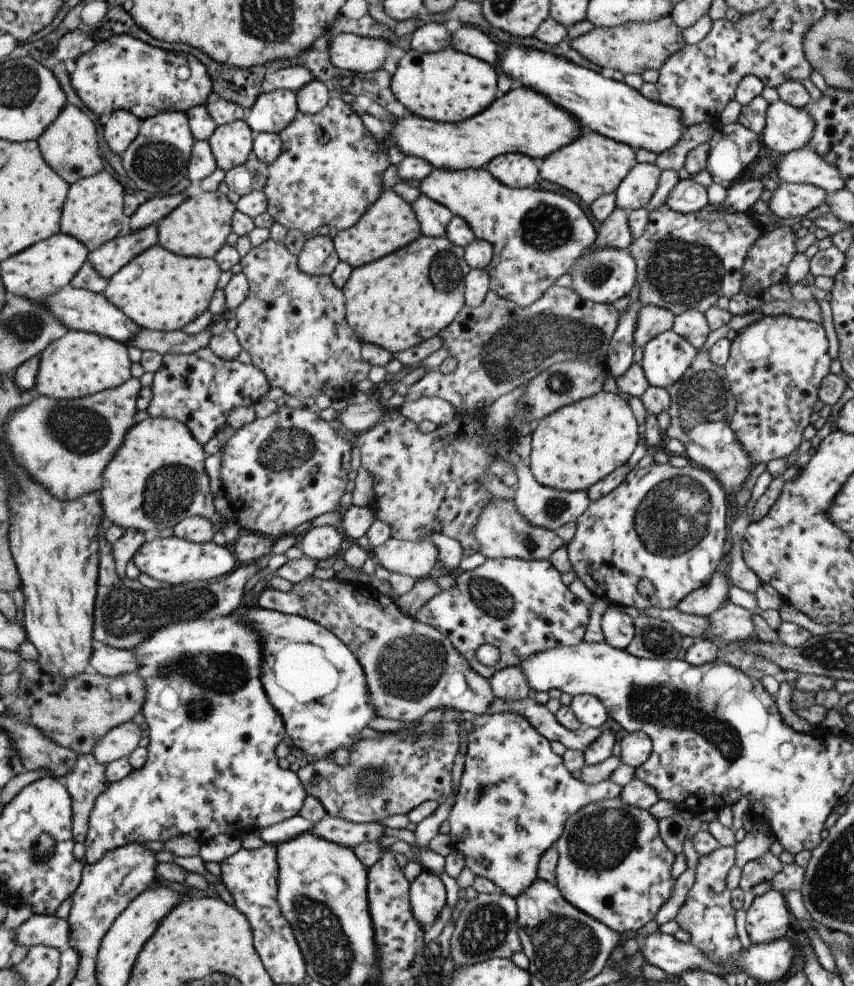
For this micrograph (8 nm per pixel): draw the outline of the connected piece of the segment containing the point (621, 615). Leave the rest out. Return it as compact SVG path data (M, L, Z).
M605 604L605 612L600 618L600 629L604 641L613 648L624 650L633 638L632 618L613 604Z

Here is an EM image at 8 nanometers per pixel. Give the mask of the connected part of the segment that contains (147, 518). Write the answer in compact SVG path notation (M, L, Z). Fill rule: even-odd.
M147 417L135 423L100 474L97 496L103 519L148 536L194 516L207 518L217 530L220 519L211 504L209 478L203 469L206 456L189 429L178 420Z

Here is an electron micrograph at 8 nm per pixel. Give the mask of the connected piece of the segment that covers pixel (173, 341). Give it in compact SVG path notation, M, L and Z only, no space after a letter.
M209 328L194 335L188 335L181 329L174 331L150 331L141 329L128 343L141 351L155 351L157 354L188 355L208 346L211 334Z

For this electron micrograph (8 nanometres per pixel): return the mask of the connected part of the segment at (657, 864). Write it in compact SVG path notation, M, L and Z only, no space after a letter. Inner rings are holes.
M619 797L589 803L567 817L553 848L558 854L554 885L561 896L571 906L602 922L618 935L637 930L654 920L656 912L674 889L675 879L670 868L675 855L661 840L657 820L646 810L624 805Z

